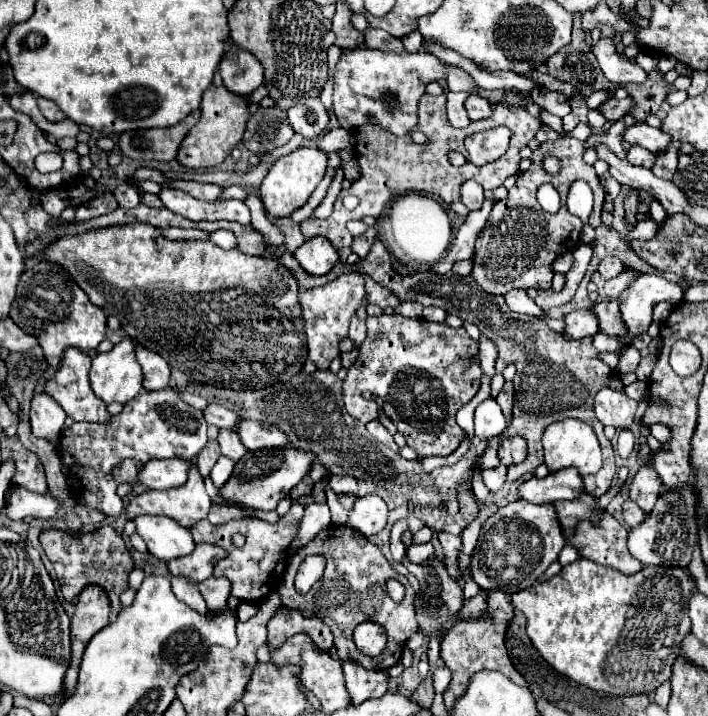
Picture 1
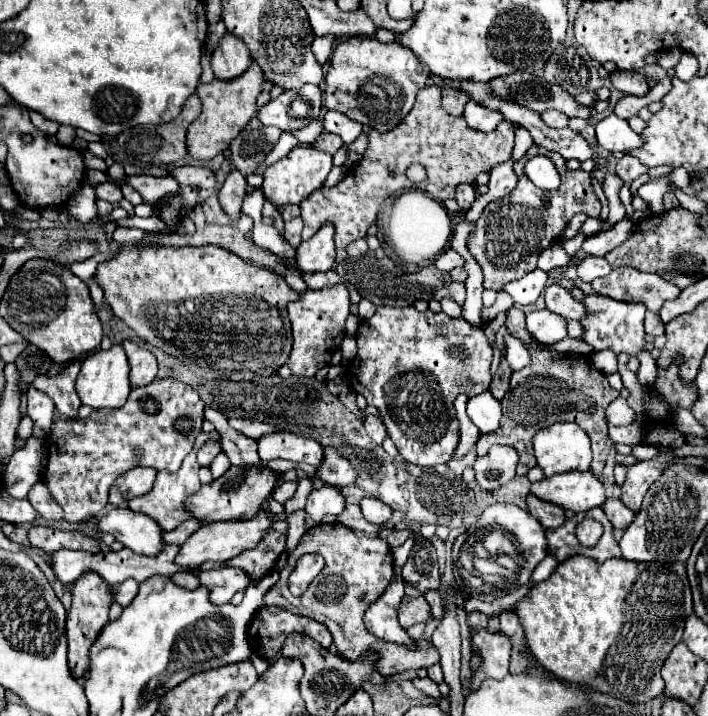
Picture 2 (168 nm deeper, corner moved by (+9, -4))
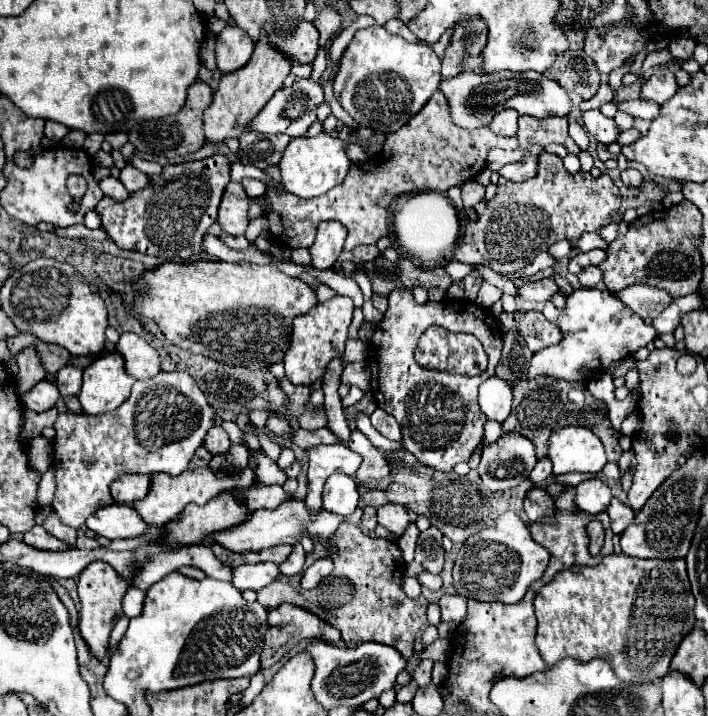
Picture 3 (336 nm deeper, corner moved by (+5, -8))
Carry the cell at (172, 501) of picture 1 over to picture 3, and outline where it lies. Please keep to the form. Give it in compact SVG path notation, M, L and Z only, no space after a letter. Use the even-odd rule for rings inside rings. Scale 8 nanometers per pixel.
M196 469L196 471L186 471L186 473L180 473L178 477L172 477L172 475L166 475L166 473L154 473L152 475L152 481L150 481L150 491L144 499L136 501L134 503L134 509L140 513L140 517L148 523L148 525L154 525L154 527L162 527L166 525L168 521L172 521L174 517L178 517L184 507L188 503L196 503L196 505L204 505L208 503L212 497L216 497L216 493L221 493L225 490L234 489L234 487L248 488L254 485L254 477L248 477L248 469L245 469L240 475L230 476L224 475L224 477L216 477L210 469Z

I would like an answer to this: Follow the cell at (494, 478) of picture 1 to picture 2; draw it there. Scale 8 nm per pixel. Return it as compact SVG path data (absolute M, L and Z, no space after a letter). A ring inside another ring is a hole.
M508 445L490 447L490 451L484 457L476 459L474 463L478 485L486 491L498 489L500 485L514 479L516 463L518 463L518 455L514 447L508 447Z

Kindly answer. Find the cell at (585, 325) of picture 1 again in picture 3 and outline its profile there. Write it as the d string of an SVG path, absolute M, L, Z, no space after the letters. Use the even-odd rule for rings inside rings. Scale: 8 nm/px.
M540 311L516 313L516 319L512 319L512 313L504 313L498 317L498 323L502 331L514 329L516 333L522 333L532 353L550 347L562 339L560 329L556 329L556 325L550 323Z

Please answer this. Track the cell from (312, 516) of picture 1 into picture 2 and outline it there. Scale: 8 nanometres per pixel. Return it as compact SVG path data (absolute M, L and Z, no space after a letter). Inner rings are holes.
M324 485L320 489L314 489L308 495L306 501L306 517L312 519L314 523L322 523L322 517L328 513L342 513L344 509L344 497L340 491L336 491L334 485Z

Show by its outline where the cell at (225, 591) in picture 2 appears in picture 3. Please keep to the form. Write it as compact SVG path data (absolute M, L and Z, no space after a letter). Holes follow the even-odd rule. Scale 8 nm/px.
M262 561L262 563L254 563L254 565L244 563L234 569L232 585L238 587L240 591L246 591L246 589L258 591L258 589L270 585L278 577L280 577L280 567L272 561Z

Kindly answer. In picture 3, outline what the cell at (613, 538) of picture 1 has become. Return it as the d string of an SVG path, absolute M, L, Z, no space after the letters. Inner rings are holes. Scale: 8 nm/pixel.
M566 485L566 491L554 501L554 513L550 517L544 517L544 521L538 521L538 523L530 523L530 533L532 533L532 539L536 543L540 543L542 547L546 547L550 551L550 565L544 573L544 577L540 577L538 581L534 581L530 585L530 589L536 593L542 585L546 585L556 573L572 567L572 565L598 565L602 561L602 557L606 555L612 555L612 531L610 531L610 525L608 525L608 515L606 513L600 513L600 515L590 515L590 513L582 513L576 503L574 503L574 487L572 485ZM590 521L602 521L604 523L604 529L606 529L606 543L604 543L604 549L600 551L598 557L592 557L588 551L586 551L586 525Z

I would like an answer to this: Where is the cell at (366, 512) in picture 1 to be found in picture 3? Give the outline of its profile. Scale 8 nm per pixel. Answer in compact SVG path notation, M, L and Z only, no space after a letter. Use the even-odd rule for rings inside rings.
M386 503L382 507L378 507L378 523L384 525L394 541L400 541L400 537L404 535L406 527L410 525L410 515L408 509L402 505L394 505L394 503Z

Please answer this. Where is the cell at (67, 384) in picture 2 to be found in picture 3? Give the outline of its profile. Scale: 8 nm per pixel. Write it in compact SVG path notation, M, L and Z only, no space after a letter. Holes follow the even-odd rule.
M66 365L56 375L56 385L60 389L60 395L78 395L78 389L82 387L82 369L74 365Z

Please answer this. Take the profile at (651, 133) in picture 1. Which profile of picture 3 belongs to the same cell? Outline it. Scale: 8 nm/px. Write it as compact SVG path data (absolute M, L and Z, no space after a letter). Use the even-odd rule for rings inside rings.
M590 109L590 111L584 111L584 127L586 131L596 139L600 141L602 145L610 145L616 141L618 137L618 127L614 123L614 119L608 119L604 117L598 109Z

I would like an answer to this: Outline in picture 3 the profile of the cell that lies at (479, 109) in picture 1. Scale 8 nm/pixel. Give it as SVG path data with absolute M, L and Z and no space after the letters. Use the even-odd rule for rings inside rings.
M504 109L494 117L490 129L494 133L502 133L510 137L510 135L516 135L516 129L518 129L516 121L518 121L518 113L514 113L514 109Z

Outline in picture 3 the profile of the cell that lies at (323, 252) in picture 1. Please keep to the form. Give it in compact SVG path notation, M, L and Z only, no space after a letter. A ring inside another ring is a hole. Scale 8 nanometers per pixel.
M324 221L318 227L318 235L314 245L310 247L312 265L316 269L330 269L344 247L346 239L346 227L338 221Z

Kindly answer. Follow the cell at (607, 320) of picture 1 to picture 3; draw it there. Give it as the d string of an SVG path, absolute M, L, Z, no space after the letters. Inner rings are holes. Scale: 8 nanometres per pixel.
M546 277L546 279L540 279L540 281L526 281L520 285L518 289L518 295L522 299L528 299L528 301L548 301L556 291L560 291L554 283L552 277Z

